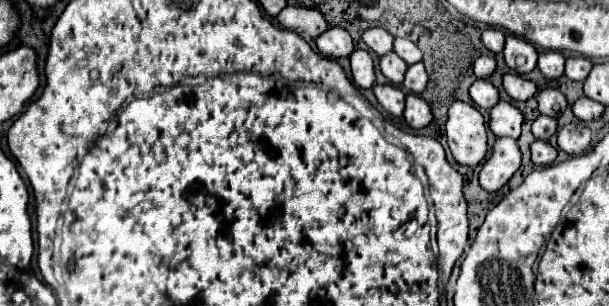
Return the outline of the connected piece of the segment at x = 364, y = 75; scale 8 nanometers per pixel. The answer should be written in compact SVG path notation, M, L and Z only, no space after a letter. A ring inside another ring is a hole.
M354 50L350 56L352 78L360 88L372 88L374 84L374 62L366 50Z

